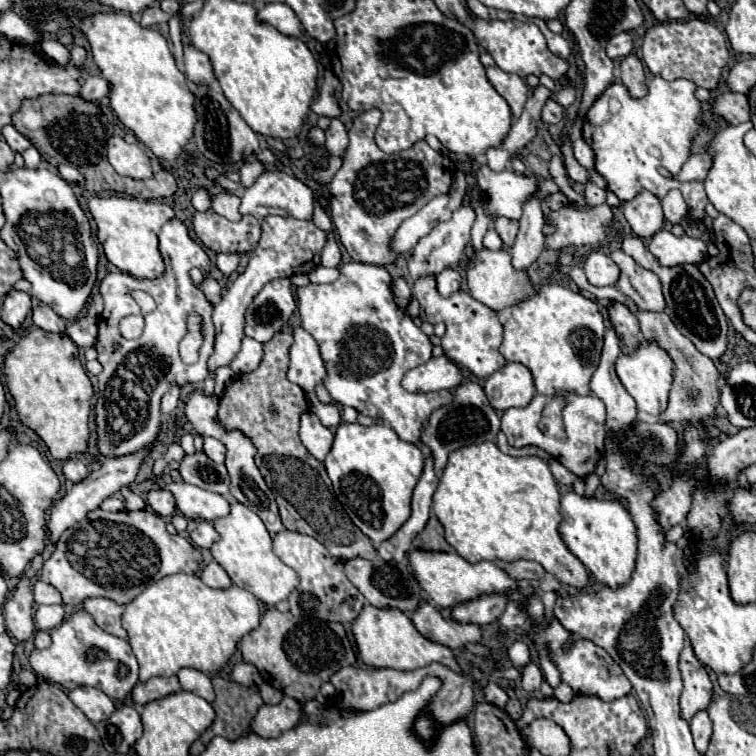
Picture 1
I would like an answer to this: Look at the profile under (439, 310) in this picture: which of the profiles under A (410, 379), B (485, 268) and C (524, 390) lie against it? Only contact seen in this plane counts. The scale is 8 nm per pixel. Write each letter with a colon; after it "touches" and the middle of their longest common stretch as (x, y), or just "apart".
A: touches (454, 362)
B: touches (482, 302)
C: touches (495, 371)

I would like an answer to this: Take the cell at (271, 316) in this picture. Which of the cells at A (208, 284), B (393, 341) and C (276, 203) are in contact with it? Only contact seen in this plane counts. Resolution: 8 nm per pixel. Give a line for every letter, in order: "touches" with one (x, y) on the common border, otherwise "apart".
A: apart
B: touches (296, 300)
C: apart

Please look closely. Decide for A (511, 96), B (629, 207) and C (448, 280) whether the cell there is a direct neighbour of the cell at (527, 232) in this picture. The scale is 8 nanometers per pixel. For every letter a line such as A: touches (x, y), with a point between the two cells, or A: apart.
A: apart
B: apart
C: apart

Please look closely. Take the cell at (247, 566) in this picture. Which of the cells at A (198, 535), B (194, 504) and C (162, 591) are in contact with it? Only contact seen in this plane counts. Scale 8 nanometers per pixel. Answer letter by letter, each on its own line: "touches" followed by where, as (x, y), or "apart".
A: touches (218, 535)
B: touches (226, 514)
C: touches (248, 591)

